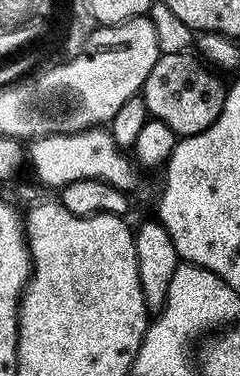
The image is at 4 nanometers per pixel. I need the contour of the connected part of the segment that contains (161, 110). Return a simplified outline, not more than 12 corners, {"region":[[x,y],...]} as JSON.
{"region":[[161,53],[140,96],[179,137],[223,110],[224,88],[195,55]]}

